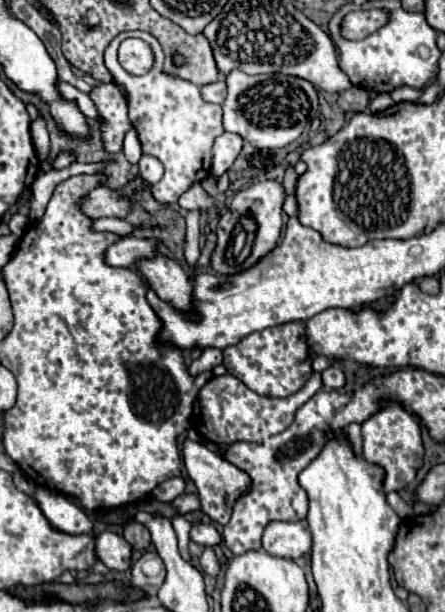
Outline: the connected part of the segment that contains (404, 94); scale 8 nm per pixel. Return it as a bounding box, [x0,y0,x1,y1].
[389,86,421,102]

